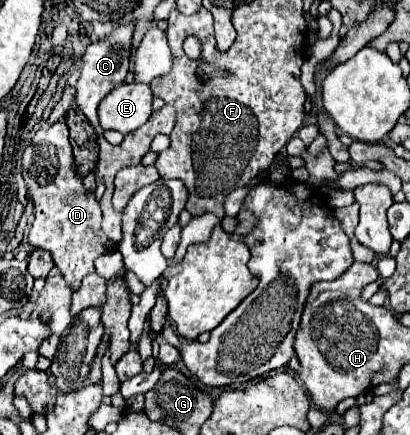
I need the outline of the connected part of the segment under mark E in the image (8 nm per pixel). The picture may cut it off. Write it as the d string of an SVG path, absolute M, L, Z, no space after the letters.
M122 83L108 93L100 107L100 125L104 129L116 129L124 135L144 125L152 113L154 93L146 83Z

